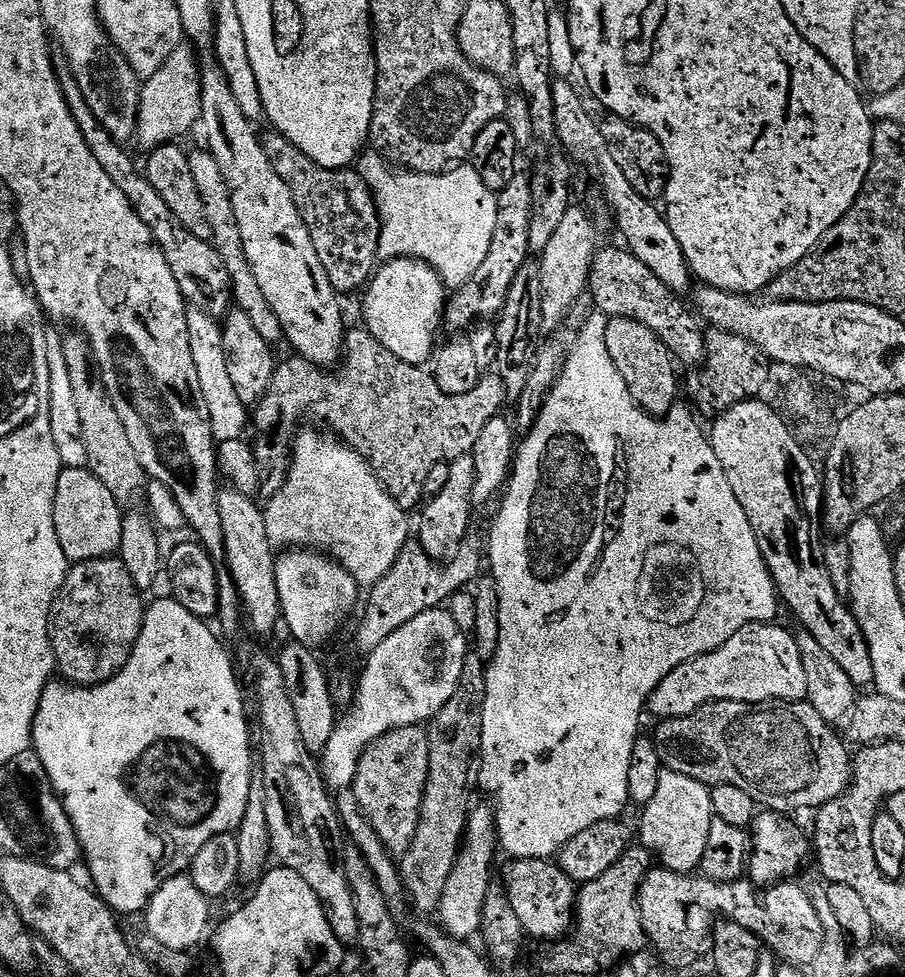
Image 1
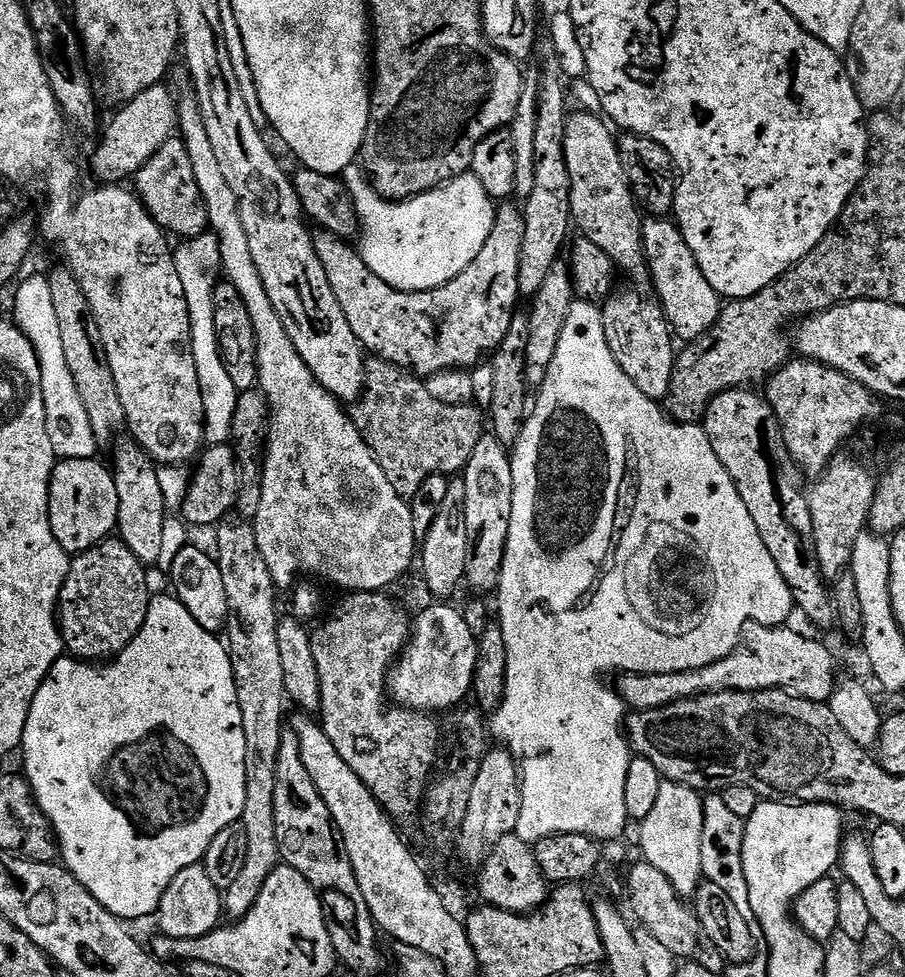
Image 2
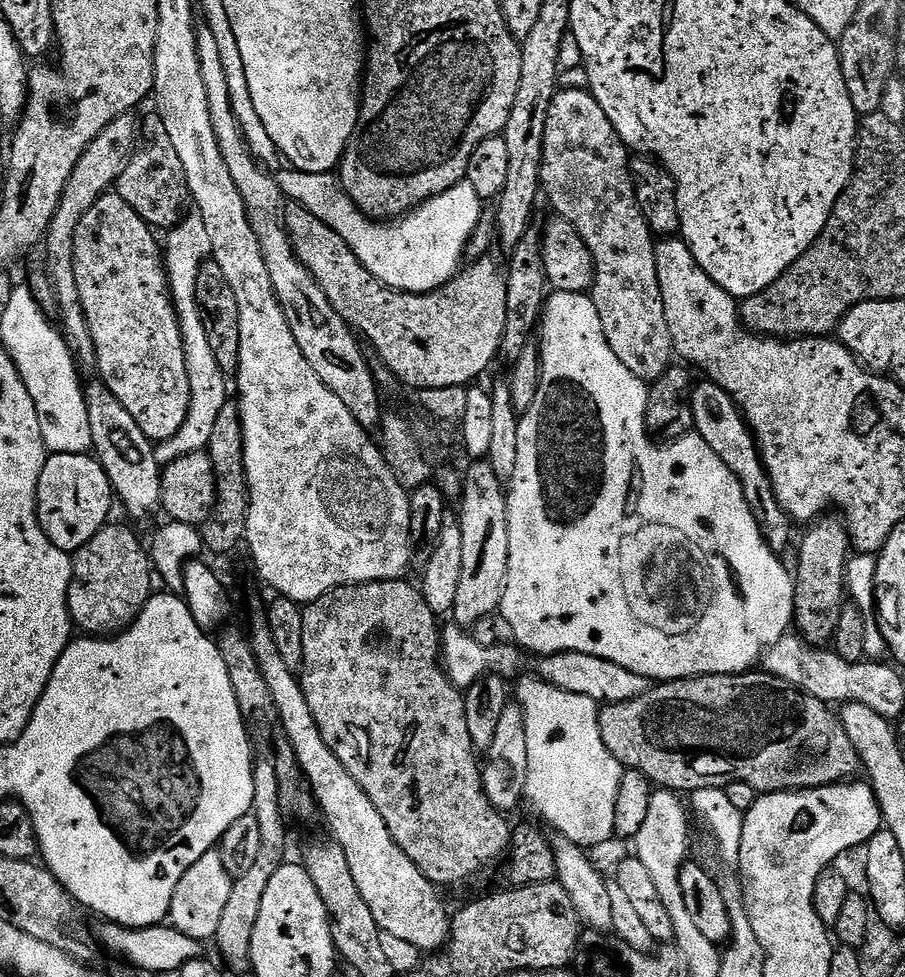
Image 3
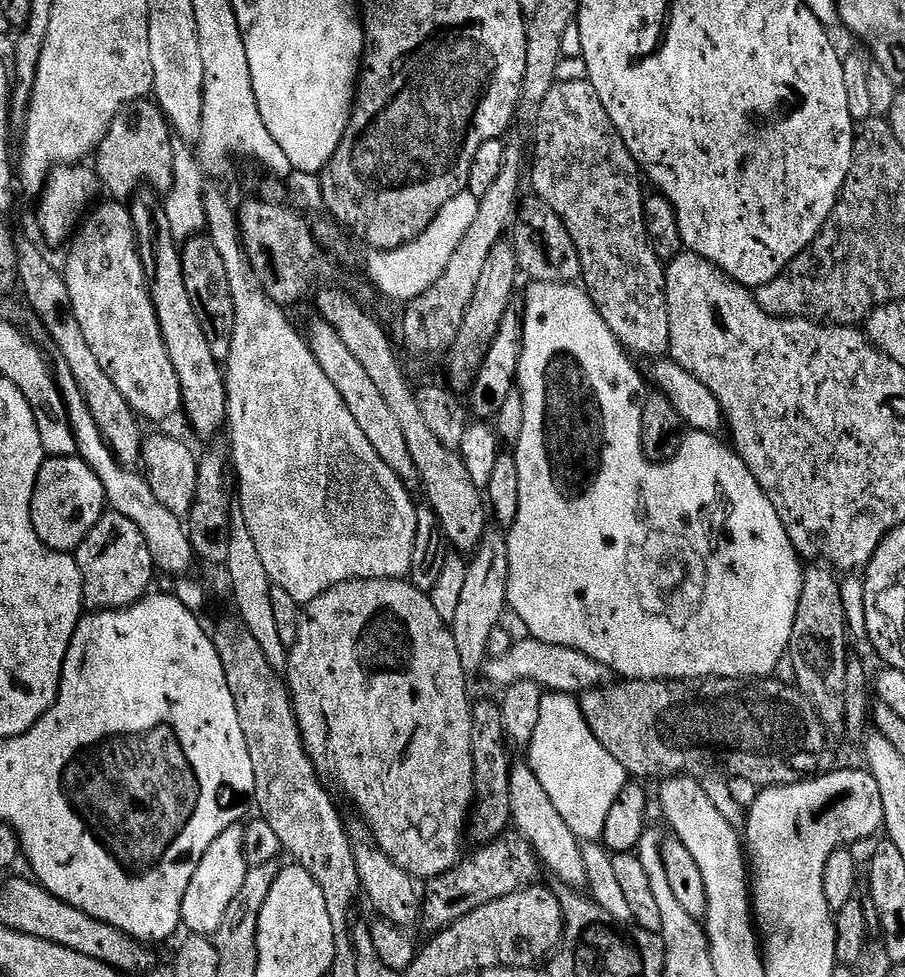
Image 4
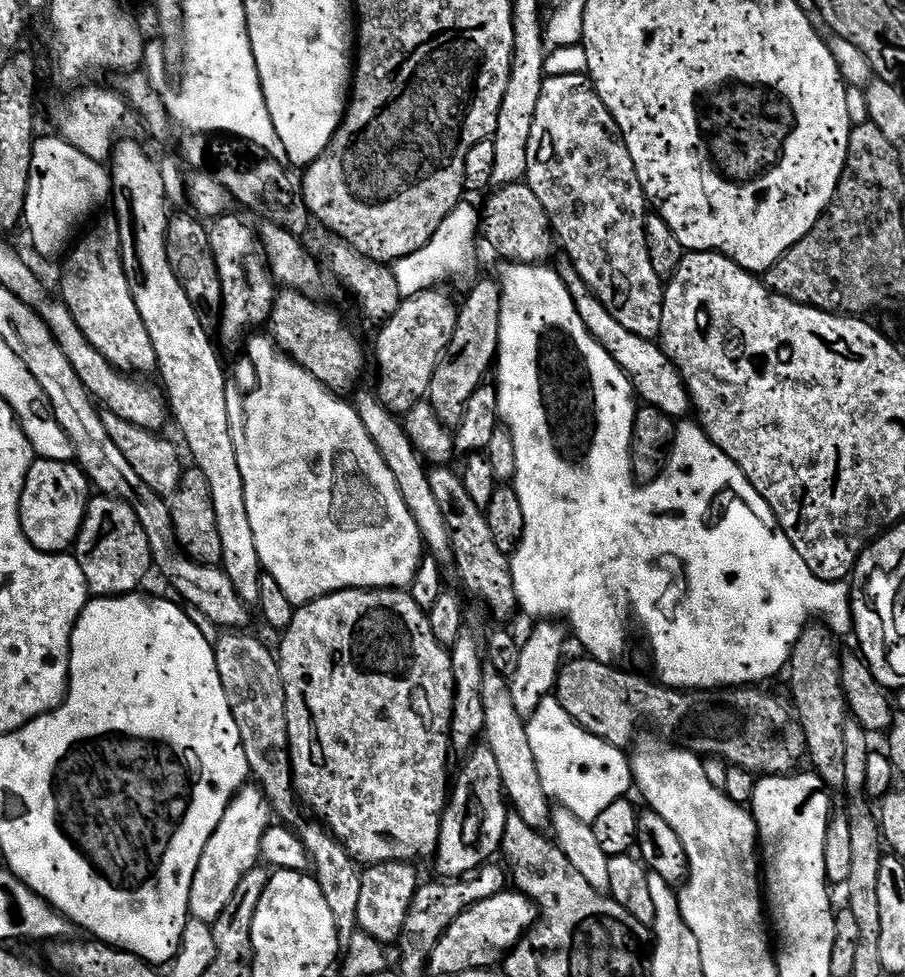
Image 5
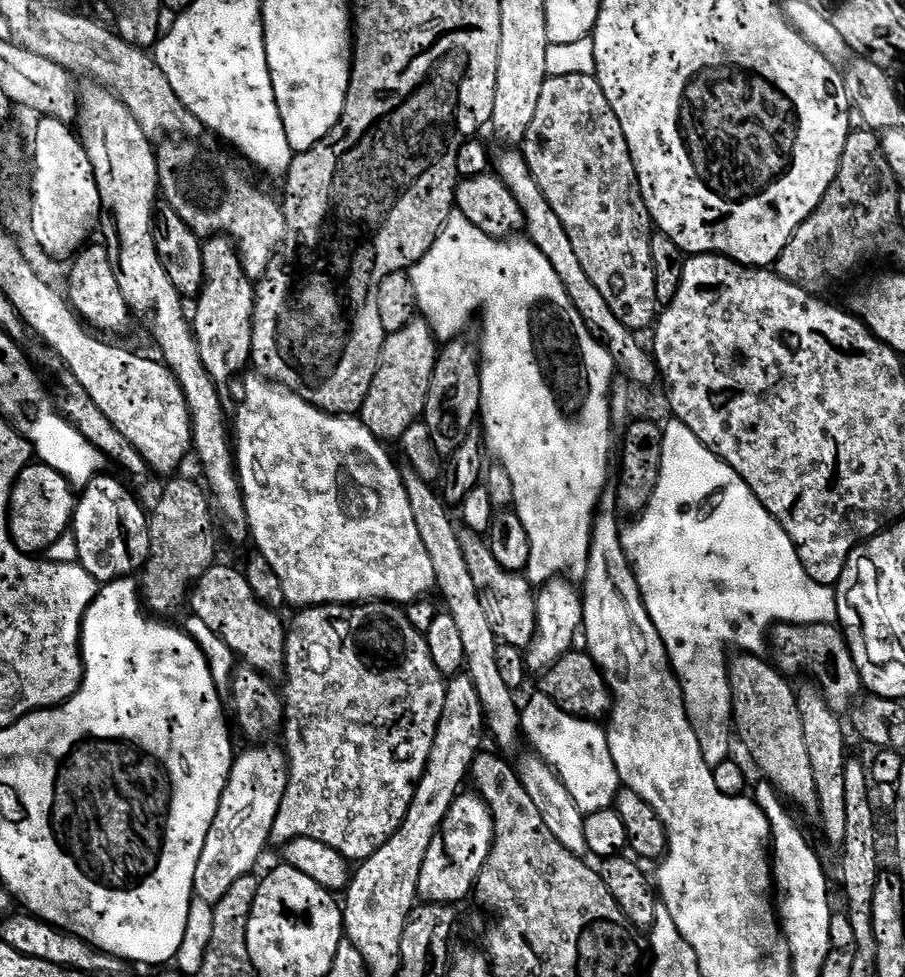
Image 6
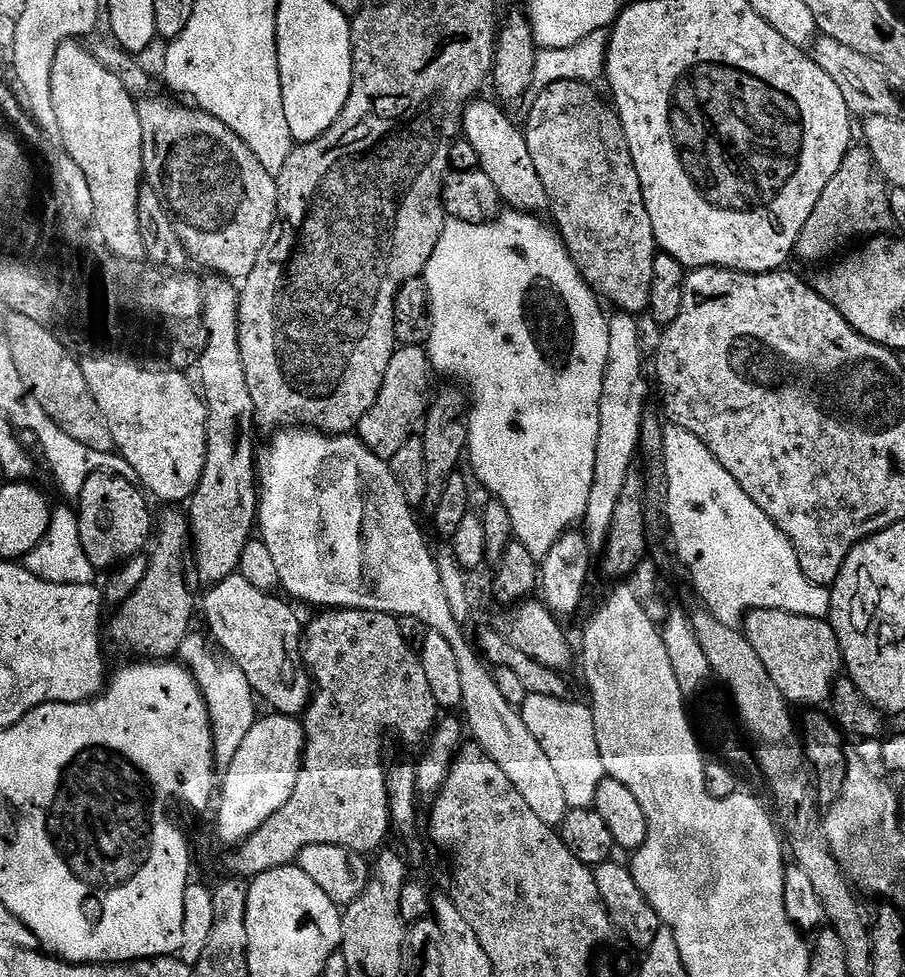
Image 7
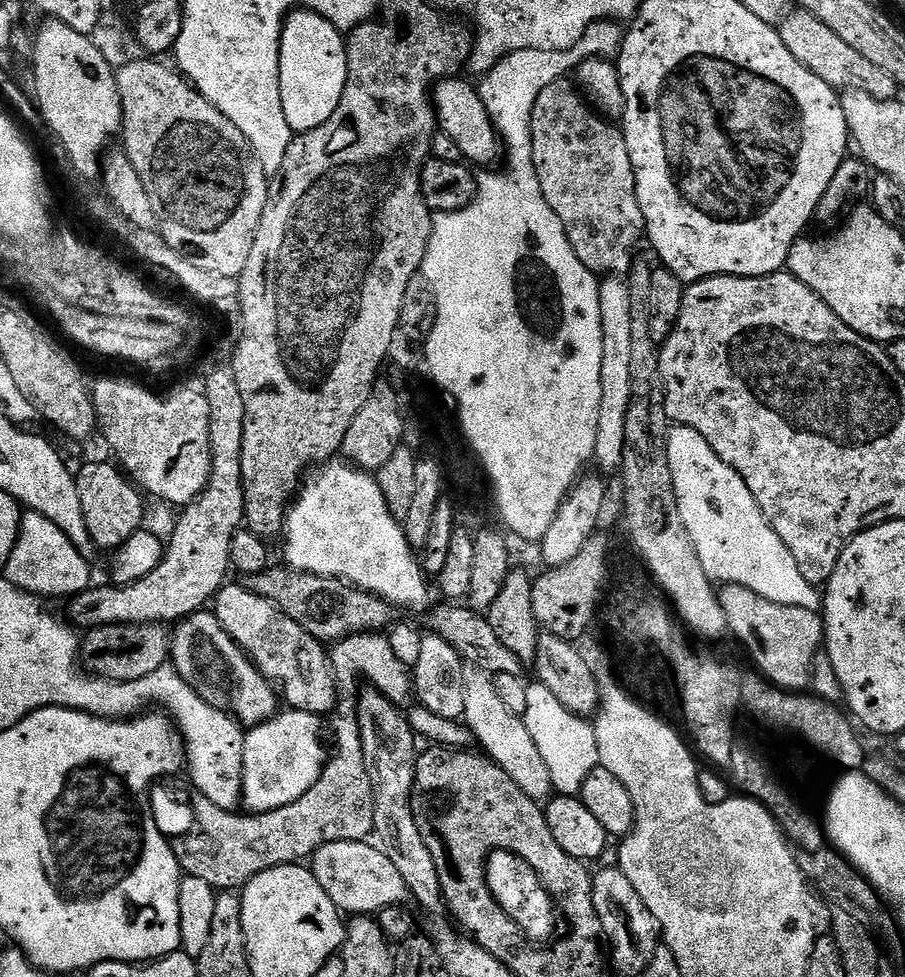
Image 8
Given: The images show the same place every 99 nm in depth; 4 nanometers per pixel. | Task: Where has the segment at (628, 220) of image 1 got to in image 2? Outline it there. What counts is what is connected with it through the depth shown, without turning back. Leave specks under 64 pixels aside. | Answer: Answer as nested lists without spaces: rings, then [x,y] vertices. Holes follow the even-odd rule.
[[[648,218],[643,221],[643,226],[644,263],[648,265],[650,284],[656,287],[655,295],[664,309],[668,326],[677,341],[697,340],[715,326],[722,311],[722,297],[710,282],[706,282],[706,274],[702,274],[694,254],[686,246],[684,235],[671,219]]]

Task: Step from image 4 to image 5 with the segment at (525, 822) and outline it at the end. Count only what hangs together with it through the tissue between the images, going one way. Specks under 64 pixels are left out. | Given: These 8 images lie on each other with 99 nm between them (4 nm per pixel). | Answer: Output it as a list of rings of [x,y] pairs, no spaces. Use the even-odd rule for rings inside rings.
[[[485,667],[482,678],[482,710],[486,710],[482,740],[490,746],[490,751],[498,762],[504,794],[511,811],[518,818],[522,818],[526,826],[537,830],[547,829],[552,823],[554,804],[548,799],[546,790],[542,786],[542,778],[538,774],[538,762],[534,762],[534,750],[530,750],[528,725],[525,717],[520,716],[518,710],[514,710],[514,700],[510,698],[508,680],[489,667]]]

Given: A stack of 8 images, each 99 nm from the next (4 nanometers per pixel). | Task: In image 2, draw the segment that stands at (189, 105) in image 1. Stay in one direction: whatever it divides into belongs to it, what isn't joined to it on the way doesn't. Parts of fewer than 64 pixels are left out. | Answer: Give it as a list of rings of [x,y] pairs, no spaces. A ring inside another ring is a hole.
[[[163,83],[142,90],[133,100],[127,101],[124,108],[112,121],[103,125],[99,133],[100,145],[92,156],[92,172],[97,181],[108,186],[116,186],[124,179],[135,177],[137,172],[158,154],[158,150],[168,140],[173,139],[178,128],[178,100]],[[108,124],[108,125],[107,125]],[[104,132],[104,133],[103,133]]]

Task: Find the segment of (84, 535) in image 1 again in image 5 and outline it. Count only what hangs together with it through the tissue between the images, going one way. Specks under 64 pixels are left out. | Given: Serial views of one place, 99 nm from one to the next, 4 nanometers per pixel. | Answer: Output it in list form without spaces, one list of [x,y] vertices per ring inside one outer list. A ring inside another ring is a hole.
[[[33,459],[20,503],[20,521],[26,538],[39,552],[67,553],[76,543],[89,499],[90,481],[79,464]]]

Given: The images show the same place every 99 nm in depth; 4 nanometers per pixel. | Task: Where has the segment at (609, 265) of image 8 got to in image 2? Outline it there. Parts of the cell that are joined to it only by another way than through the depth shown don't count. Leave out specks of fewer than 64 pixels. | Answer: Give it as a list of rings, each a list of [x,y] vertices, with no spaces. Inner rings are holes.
[[[576,110],[568,117],[564,127],[564,153],[570,178],[572,223],[577,229],[580,227],[579,235],[594,242],[594,246],[609,256],[621,273],[629,272],[634,279],[647,281],[642,212],[619,158],[617,137],[612,136],[611,131],[613,129],[594,112]],[[636,292],[629,296],[618,296],[609,299],[602,308],[602,326],[606,330],[610,354],[614,354],[626,378],[630,378],[630,382],[634,382],[634,386],[638,386],[638,390],[642,390],[646,398],[663,401],[670,390],[670,380],[678,355],[677,349],[672,349],[674,333],[668,326],[668,319],[664,317],[664,309],[655,299],[647,300]]]

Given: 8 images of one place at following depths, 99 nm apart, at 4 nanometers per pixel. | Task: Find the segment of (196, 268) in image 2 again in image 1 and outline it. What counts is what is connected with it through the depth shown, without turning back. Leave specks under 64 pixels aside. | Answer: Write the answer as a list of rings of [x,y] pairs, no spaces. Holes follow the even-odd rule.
[[[189,309],[187,330],[190,334],[191,353],[198,367],[198,380],[202,387],[202,396],[206,400],[212,420],[212,434],[217,443],[238,441],[245,437],[246,426],[250,424],[248,406],[241,400],[238,390],[230,377],[228,352],[225,350],[224,331],[221,323],[200,309]]]

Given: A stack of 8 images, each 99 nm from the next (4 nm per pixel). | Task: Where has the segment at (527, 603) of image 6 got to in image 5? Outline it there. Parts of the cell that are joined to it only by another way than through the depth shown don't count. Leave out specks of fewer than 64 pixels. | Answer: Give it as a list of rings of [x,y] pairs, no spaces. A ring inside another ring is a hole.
[[[436,466],[429,471],[428,477],[430,487],[434,489],[434,499],[446,520],[446,530],[450,532],[454,569],[460,575],[461,582],[470,591],[480,595],[481,602],[488,607],[488,612],[494,619],[508,620],[518,612],[509,553],[498,550],[498,542],[494,542],[486,512],[470,498],[463,475],[451,470],[448,466]]]

